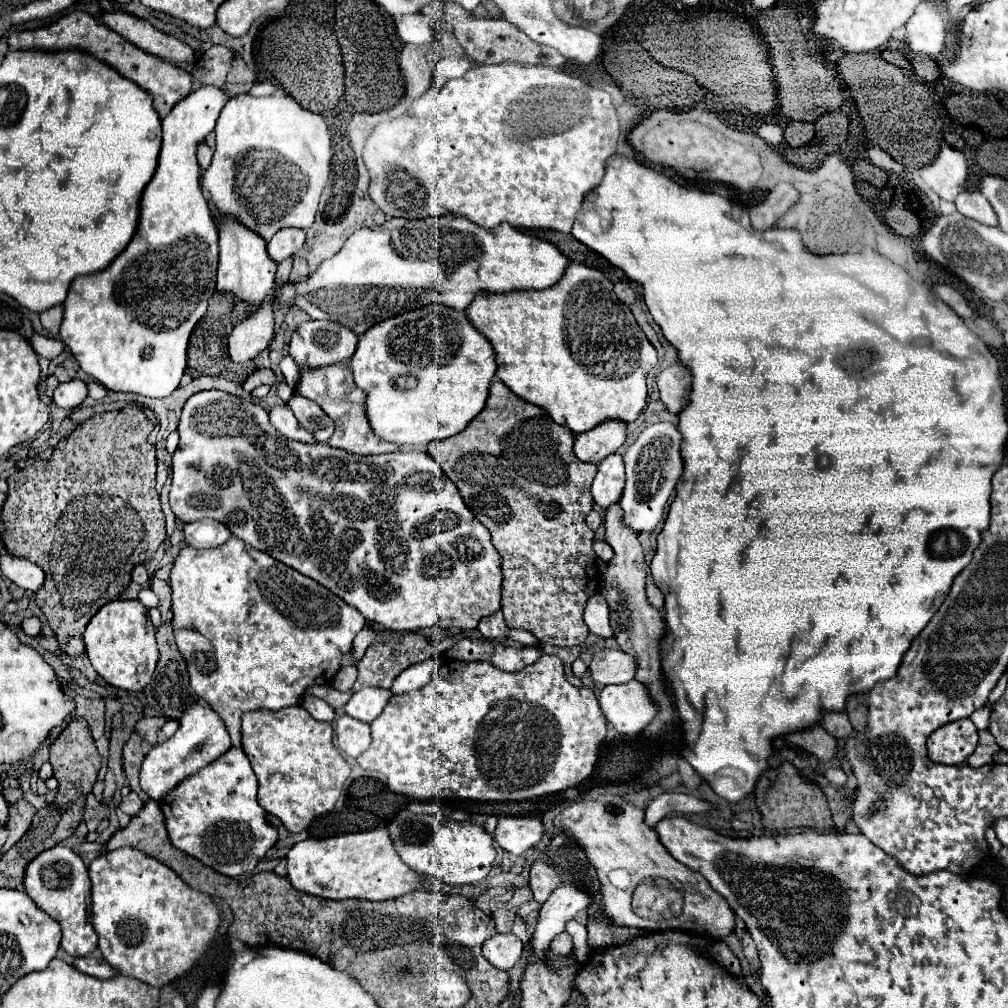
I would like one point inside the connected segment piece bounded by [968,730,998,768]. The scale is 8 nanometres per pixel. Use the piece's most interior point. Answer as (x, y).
(986, 747)

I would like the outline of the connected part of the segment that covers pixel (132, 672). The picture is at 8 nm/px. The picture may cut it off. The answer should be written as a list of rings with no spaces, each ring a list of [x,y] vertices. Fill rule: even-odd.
[[[116,600],[104,604],[86,626],[84,642],[94,670],[108,684],[130,692],[140,692],[150,682],[158,662],[156,628],[148,618],[148,608],[144,608],[138,600]]]

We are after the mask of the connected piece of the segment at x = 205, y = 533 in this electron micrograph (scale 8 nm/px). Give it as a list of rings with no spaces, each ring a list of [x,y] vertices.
[[[204,518],[200,522],[190,522],[184,526],[184,536],[186,536],[186,544],[190,544],[192,548],[218,548],[222,546],[232,534],[228,532],[228,528],[224,524],[220,524],[218,520],[210,520]]]

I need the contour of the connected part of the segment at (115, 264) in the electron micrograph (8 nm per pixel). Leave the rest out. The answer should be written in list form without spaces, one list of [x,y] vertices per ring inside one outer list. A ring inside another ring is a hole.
[[[202,86],[186,96],[162,118],[162,150],[158,168],[146,184],[140,198],[140,220],[130,244],[102,272],[72,280],[64,302],[64,320],[60,338],[76,356],[80,368],[104,384],[108,390],[136,392],[150,398],[172,394],[186,368],[186,348],[196,322],[206,314],[208,300],[216,292],[218,268],[218,230],[208,214],[208,202],[200,190],[200,164],[196,158],[198,144],[214,130],[216,118],[228,96],[214,88]]]

